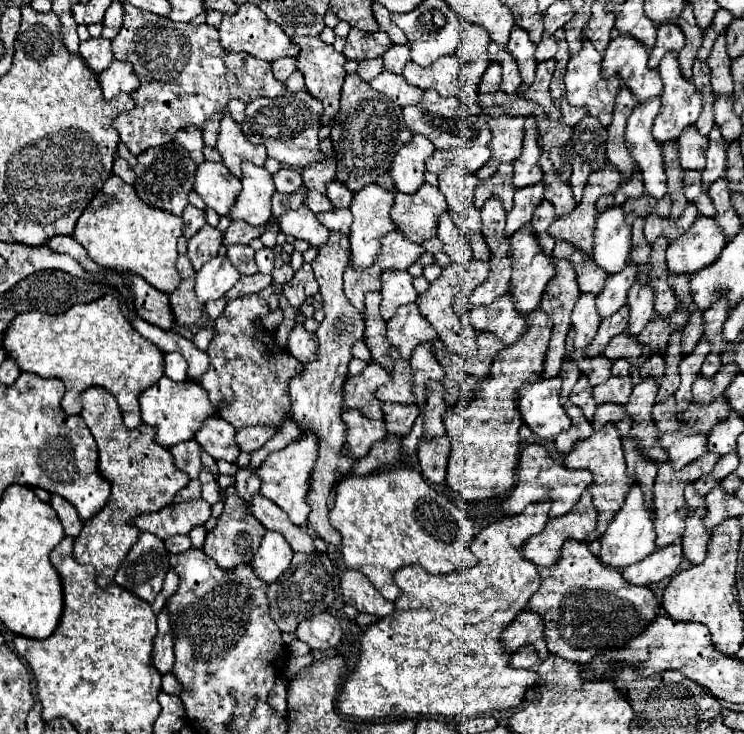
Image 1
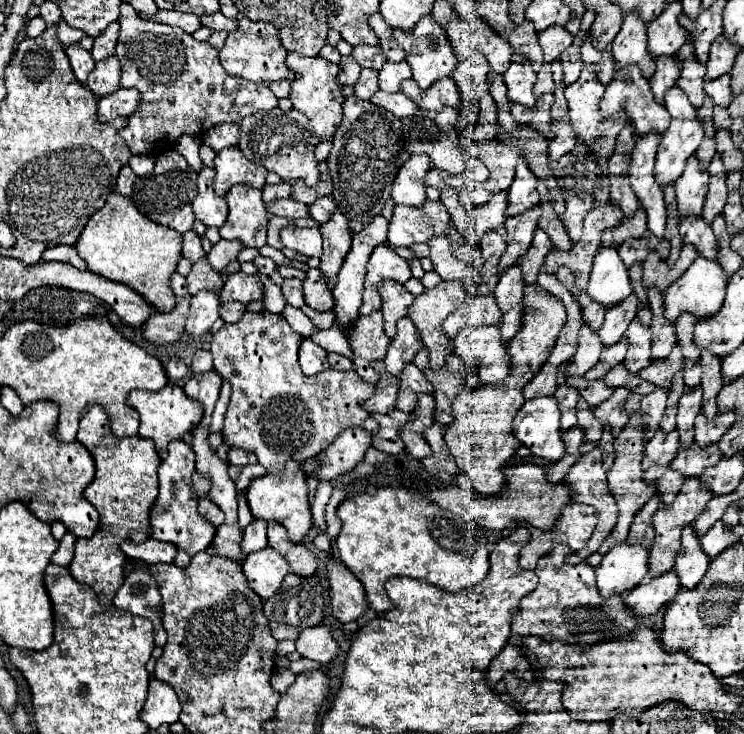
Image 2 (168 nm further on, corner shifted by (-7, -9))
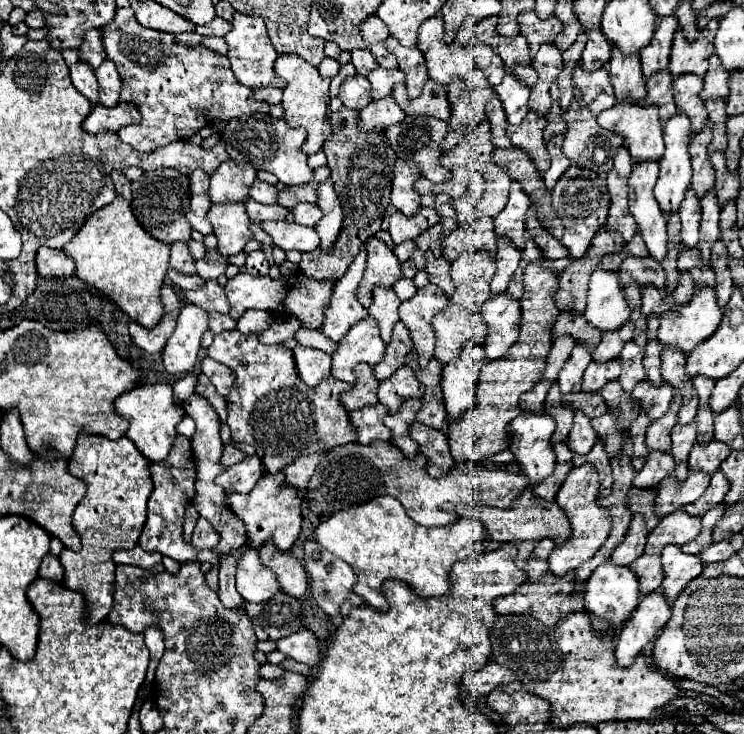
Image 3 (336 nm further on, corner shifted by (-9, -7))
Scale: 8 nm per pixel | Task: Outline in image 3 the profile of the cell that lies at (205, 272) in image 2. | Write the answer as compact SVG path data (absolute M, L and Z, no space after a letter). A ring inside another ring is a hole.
M209 280L205 284L205 288L187 290L185 294L187 294L189 302L203 306L203 310L207 310L207 312L219 312L219 314L229 312L229 302L227 302L227 296L223 292L223 286L219 286L215 280Z

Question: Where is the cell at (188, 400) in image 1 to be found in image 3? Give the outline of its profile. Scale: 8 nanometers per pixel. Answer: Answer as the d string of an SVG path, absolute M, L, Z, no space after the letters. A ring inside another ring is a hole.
M147 384L147 386L137 386L125 394L121 394L115 400L115 412L129 422L127 438L135 442L139 452L149 460L149 462L161 462L167 458L171 444L175 442L175 426L183 418L183 408L173 404L173 390L169 384Z

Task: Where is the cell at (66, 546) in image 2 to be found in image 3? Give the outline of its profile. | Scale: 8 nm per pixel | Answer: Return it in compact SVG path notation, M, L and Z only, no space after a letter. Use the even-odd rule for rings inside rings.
M45 556L39 568L39 578L51 580L51 582L61 582L63 580L63 566L59 568L59 558L57 556Z

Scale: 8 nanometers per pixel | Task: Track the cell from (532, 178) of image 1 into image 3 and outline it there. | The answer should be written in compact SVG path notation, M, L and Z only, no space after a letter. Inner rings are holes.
M511 182L509 202L501 210L501 214L493 220L497 238L509 238L515 248L523 250L525 240L527 240L523 236L523 232L525 232L525 214L527 214L529 206L531 206L529 196L523 194L523 190L519 188L519 182Z

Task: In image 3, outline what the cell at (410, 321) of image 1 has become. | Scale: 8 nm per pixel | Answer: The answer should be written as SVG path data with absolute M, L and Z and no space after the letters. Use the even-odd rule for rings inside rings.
M399 322L393 328L393 336L391 336L391 342L387 344L387 348L385 348L383 360L373 366L375 378L387 380L391 374L395 374L395 370L405 364L405 356L407 356L407 352L411 352L411 348L413 348L413 342L409 338L409 330Z

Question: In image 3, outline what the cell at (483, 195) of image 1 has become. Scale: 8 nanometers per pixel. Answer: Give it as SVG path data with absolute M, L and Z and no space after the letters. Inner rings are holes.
M483 218L473 226L463 226L453 230L449 236L443 236L441 242L441 254L447 262L453 262L461 252L477 252L485 250L491 256L495 254L495 232L493 232L493 220Z

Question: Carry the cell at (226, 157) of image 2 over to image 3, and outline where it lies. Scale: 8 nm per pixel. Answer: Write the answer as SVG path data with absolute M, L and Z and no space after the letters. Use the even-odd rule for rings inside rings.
M233 160L223 162L211 176L209 196L213 204L231 204L247 198L257 172L249 164L237 164Z

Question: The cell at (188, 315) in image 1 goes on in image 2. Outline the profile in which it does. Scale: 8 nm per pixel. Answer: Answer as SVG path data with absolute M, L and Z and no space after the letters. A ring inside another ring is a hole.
M173 274L171 286L177 298L177 304L173 312L169 314L153 314L145 326L143 326L143 336L149 342L155 344L167 344L167 342L177 342L181 336L185 336L185 316L189 314L189 288L187 288L187 278L181 274Z

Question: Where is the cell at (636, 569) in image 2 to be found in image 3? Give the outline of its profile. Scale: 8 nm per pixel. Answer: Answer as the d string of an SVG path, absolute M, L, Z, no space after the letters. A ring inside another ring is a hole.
M611 560L605 562L605 566L599 566L591 578L585 584L585 592L583 592L583 602L585 602L585 610L589 612L591 624L593 624L593 632L597 634L605 634L605 632L617 632L625 626L625 620L629 618L631 610L635 610L635 606L639 606L641 598L639 598L639 582L637 576L627 568L627 566L613 566Z

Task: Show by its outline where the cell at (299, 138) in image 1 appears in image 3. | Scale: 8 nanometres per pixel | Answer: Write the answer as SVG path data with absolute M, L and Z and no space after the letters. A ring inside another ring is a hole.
M249 114L241 118L231 118L221 132L221 140L225 142L225 150L235 162L247 162L255 166L255 170L267 170L279 178L285 186L295 186L309 182L313 170L307 164L307 156L299 150L305 142L307 132L303 128L287 128L283 118L275 120L269 114Z

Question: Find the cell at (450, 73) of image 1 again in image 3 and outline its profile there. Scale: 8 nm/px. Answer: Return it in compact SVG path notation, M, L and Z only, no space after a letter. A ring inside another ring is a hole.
M427 80L423 84L423 90L421 90L419 98L415 98L415 100L411 100L407 96L403 84L393 86L391 96L395 96L397 106L401 106L401 110L405 114L431 116L431 118L437 118L437 120L447 120L451 116L449 102L447 102L447 90L441 84L437 84L437 82Z

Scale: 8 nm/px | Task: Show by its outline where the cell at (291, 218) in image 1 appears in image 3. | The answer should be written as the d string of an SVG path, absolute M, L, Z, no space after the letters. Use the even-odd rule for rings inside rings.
M263 222L261 228L271 236L273 244L287 250L299 250L299 252L311 252L319 246L319 234L315 228L301 226L297 222Z

